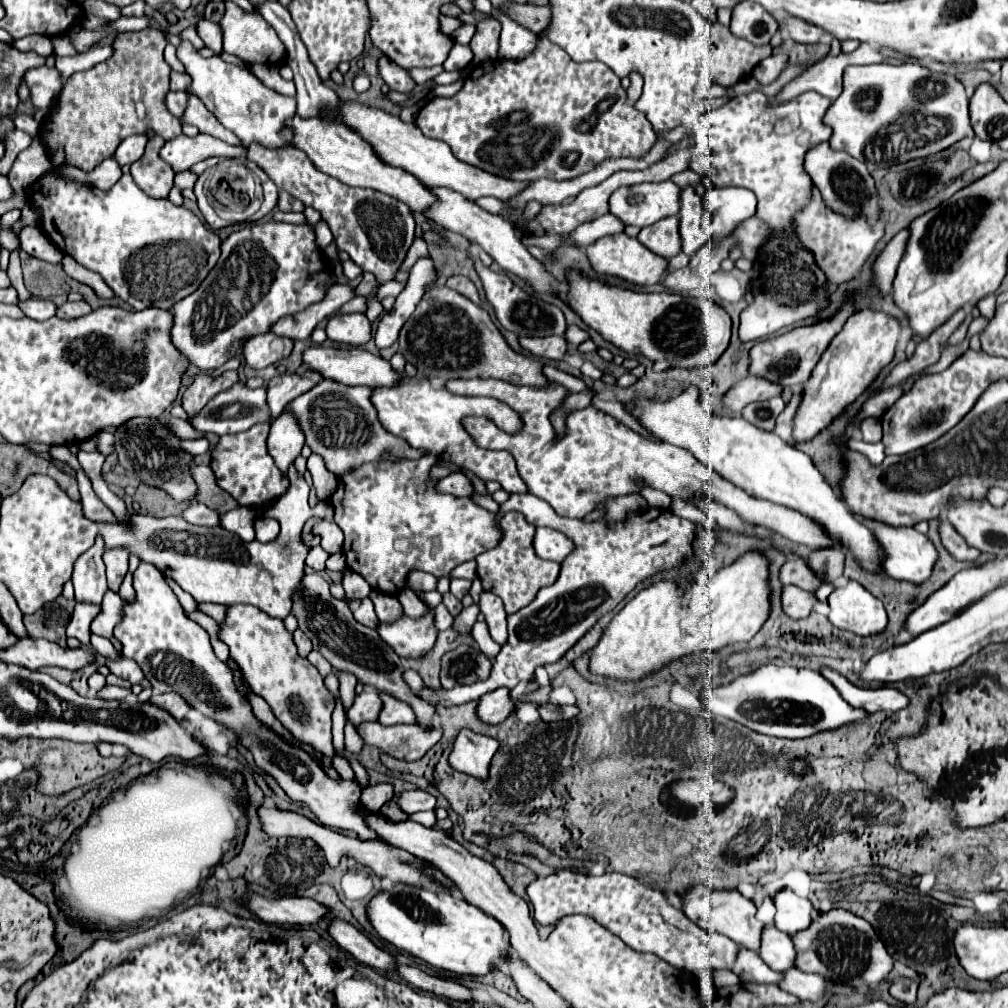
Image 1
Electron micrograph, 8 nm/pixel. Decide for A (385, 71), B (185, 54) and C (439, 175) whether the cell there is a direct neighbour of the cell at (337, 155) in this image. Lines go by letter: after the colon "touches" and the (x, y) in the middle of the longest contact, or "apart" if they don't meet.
A: apart
B: touches (292, 127)
C: touches (381, 157)

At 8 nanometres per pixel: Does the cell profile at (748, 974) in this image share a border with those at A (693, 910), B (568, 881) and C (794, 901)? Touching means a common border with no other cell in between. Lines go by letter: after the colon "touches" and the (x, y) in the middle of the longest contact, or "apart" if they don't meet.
A: touches (749, 949)
B: touches (736, 958)
C: apart

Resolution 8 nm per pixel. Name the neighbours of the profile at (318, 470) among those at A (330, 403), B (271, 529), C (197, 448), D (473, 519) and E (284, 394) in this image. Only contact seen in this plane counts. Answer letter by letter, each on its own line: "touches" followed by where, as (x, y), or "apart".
A: touches (325, 465)
B: apart
C: apart
D: touches (334, 490)
E: apart

